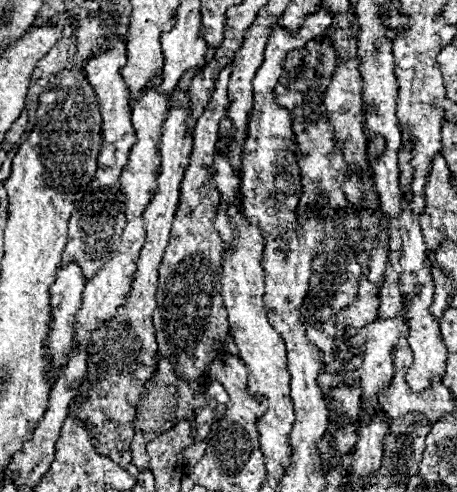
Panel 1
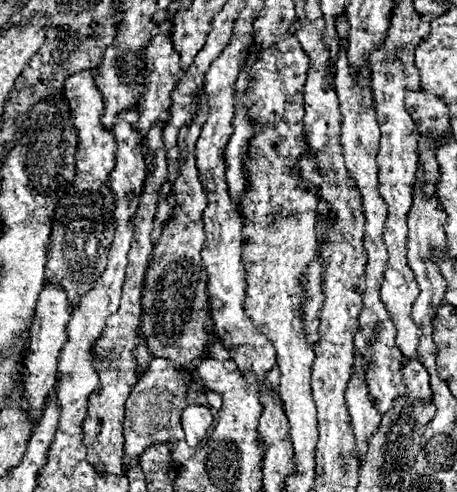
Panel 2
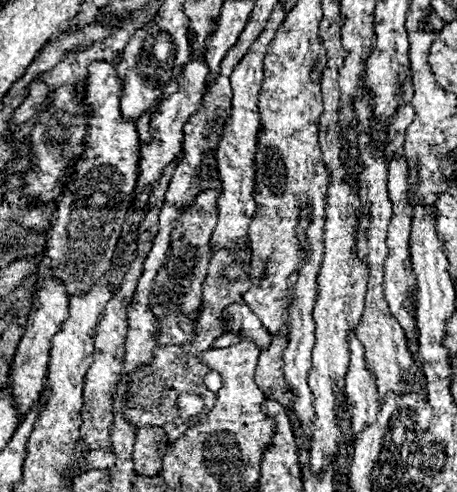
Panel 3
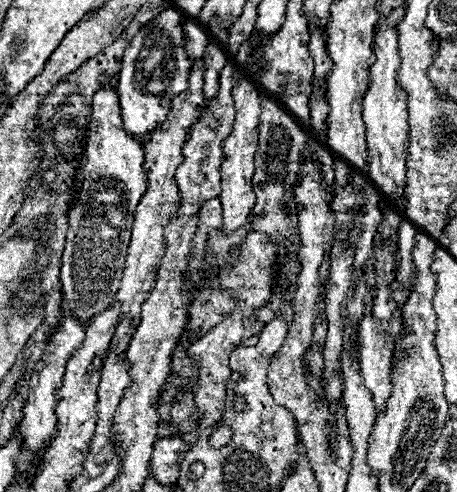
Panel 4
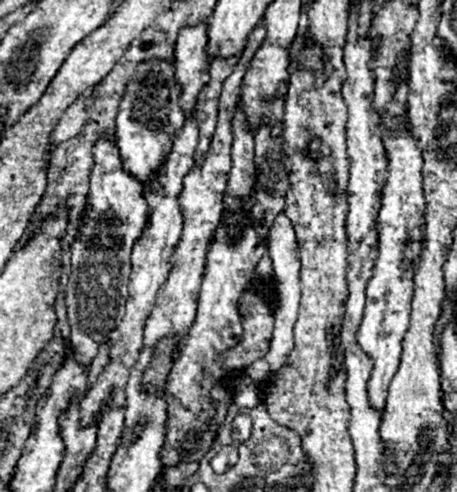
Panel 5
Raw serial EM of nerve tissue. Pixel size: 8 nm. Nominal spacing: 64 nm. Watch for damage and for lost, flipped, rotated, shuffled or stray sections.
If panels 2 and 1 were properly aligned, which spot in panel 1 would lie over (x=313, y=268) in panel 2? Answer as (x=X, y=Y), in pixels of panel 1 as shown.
(x=327, y=267)

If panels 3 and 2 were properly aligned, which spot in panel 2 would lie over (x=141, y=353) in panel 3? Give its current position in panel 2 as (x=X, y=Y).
(x=144, y=368)

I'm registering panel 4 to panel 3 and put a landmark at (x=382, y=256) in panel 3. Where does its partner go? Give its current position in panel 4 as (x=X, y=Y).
(x=397, y=251)

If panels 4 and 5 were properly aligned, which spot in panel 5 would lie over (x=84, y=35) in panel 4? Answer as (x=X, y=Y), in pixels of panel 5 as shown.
(x=82, y=66)

